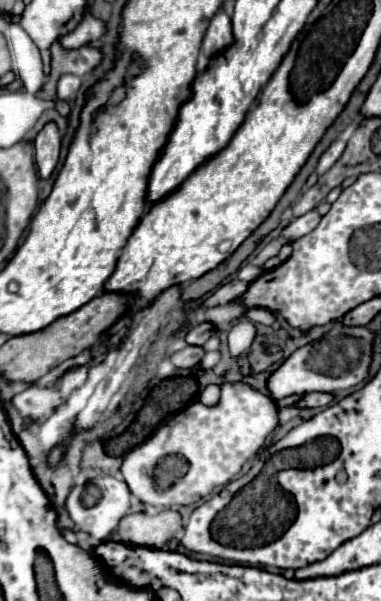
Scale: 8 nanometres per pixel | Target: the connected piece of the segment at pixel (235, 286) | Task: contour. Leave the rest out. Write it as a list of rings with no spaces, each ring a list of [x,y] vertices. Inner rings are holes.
[[[231,280],[231,282],[225,282],[223,286],[219,286],[205,302],[203,302],[203,308],[211,308],[211,306],[219,306],[219,304],[227,304],[227,302],[235,302],[239,300],[245,292],[247,292],[247,282],[241,282],[241,280]]]

